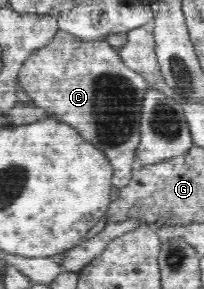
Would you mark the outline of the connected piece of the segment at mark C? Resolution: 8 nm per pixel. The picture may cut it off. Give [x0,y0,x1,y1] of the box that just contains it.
[18,31,149,189]

